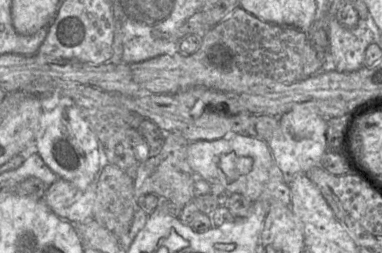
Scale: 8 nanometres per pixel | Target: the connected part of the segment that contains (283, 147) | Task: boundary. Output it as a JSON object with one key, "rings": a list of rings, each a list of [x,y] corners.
{"rings":[[[295,106],[278,118],[278,127],[267,143],[272,151],[275,164],[281,170],[287,184],[298,175],[307,175],[312,168],[320,165],[327,151],[326,130],[327,119],[309,110],[306,106]]]}

